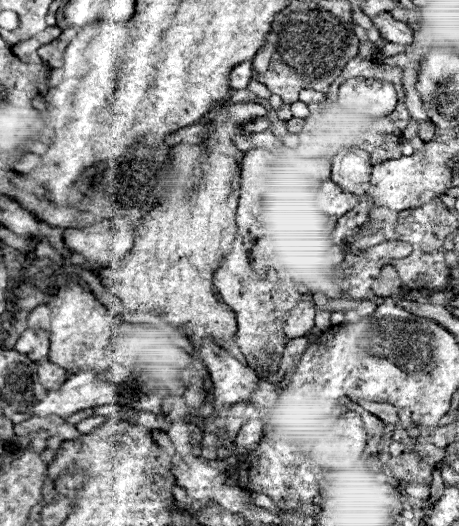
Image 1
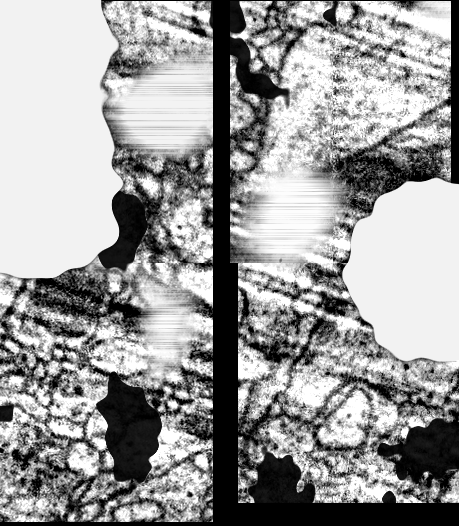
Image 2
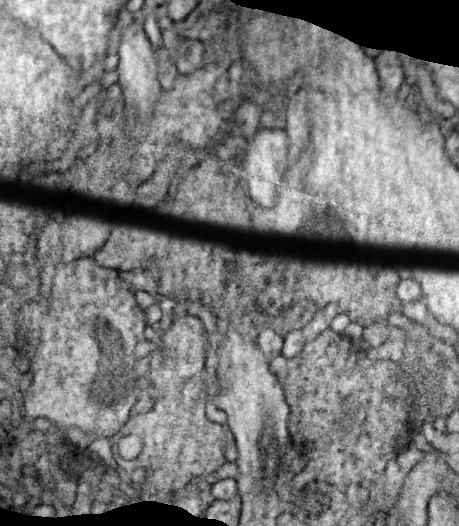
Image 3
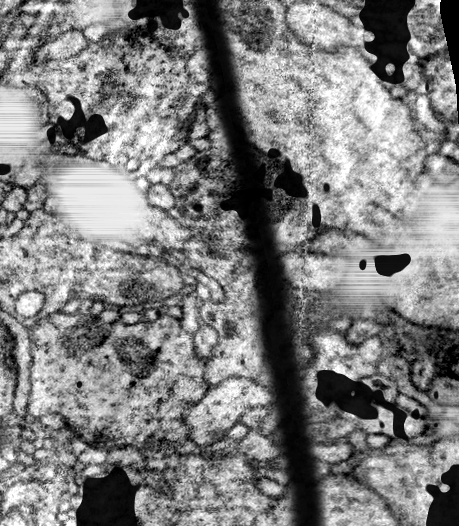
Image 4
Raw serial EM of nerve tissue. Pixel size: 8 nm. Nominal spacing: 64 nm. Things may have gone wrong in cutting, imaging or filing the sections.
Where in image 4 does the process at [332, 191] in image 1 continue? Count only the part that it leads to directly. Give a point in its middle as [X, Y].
[157, 195]

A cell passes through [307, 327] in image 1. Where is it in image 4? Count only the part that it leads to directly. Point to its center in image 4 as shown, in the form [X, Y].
[205, 340]

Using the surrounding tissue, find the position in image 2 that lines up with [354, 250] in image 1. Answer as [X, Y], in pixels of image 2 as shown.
[107, 508]

